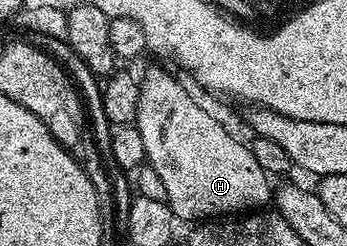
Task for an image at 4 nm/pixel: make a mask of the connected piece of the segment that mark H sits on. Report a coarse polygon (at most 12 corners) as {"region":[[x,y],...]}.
{"region":[[166,71],[136,126],[175,220],[265,208],[271,176]]}

